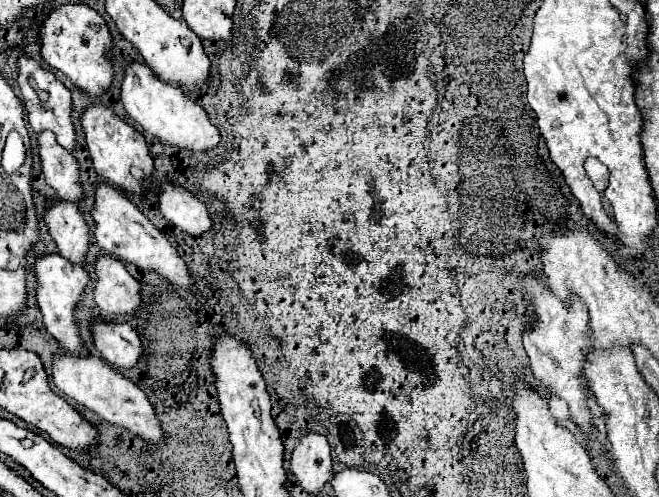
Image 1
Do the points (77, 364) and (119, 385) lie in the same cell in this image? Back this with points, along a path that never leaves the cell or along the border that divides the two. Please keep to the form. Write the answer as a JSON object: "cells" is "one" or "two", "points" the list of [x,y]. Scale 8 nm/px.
{"cells":"one","points":[[99,374]]}

